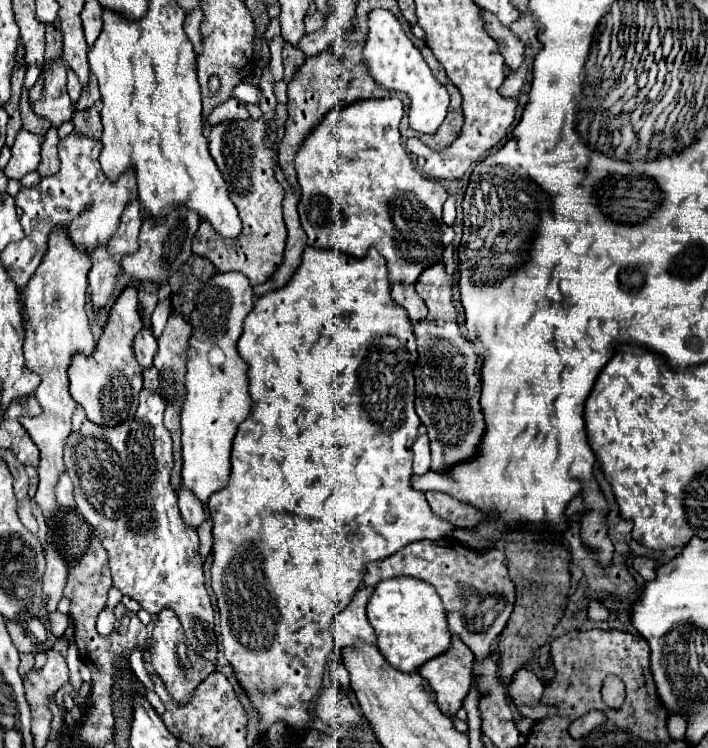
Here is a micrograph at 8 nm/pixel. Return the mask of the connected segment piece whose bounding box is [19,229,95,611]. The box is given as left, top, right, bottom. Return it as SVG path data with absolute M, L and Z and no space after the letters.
M61 229L53 231L49 235L49 251L43 259L43 263L37 267L33 279L23 289L23 301L25 301L25 361L27 367L33 369L41 377L41 385L35 391L35 397L39 405L43 407L43 413L39 417L21 417L21 425L31 435L33 443L41 451L41 463L37 467L39 473L39 489L35 495L35 503L41 507L45 521L47 521L47 571L43 575L43 593L47 599L47 609L55 611L57 603L63 597L65 581L69 577L69 561L61 557L61 549L57 549L57 539L53 537L53 513L61 509L57 497L55 497L55 485L65 473L65 461L63 461L63 449L65 439L69 437L71 429L71 417L75 413L75 401L69 395L69 361L77 353L91 355L95 351L95 341L89 329L87 313L85 313L85 295L87 295L87 273L89 273L89 255L75 249L75 245L69 241L67 233Z

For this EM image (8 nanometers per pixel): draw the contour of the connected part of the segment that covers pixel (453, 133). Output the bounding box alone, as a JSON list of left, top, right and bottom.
[427,75,463,149]

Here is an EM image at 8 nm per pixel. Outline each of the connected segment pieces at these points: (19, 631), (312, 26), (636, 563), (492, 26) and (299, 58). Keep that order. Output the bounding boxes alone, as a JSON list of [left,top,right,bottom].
[[7,621,33,653],[305,13,325,33],[633,557,657,581],[481,9,525,69],[283,43,305,83]]

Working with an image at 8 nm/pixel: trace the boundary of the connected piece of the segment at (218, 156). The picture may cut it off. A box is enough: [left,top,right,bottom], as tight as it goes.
[191,119,287,287]

